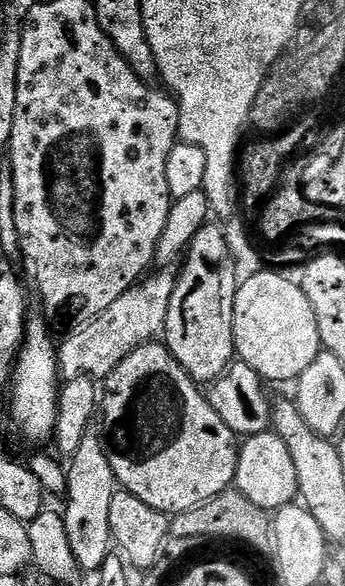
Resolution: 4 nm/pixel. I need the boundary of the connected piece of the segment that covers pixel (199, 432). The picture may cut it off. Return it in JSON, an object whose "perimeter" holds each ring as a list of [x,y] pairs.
{"perimeter":[[[153,340],[134,348],[134,352],[130,352],[118,364],[118,368],[114,368],[114,372],[110,372],[110,376],[103,379],[102,397],[98,402],[98,430],[102,435],[106,460],[110,460],[110,468],[114,472],[117,483],[143,503],[148,504],[150,508],[158,509],[167,516],[181,514],[183,510],[189,510],[214,496],[223,494],[236,481],[238,435],[230,428],[226,428],[222,416],[218,416],[218,412],[214,412],[214,408],[208,403],[205,391],[184,371],[182,364],[178,364],[178,360],[170,353],[163,341]]]}

